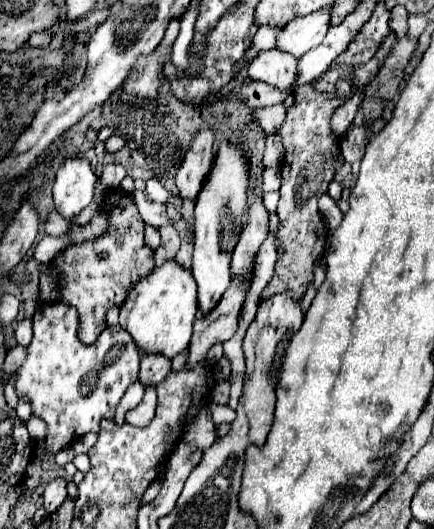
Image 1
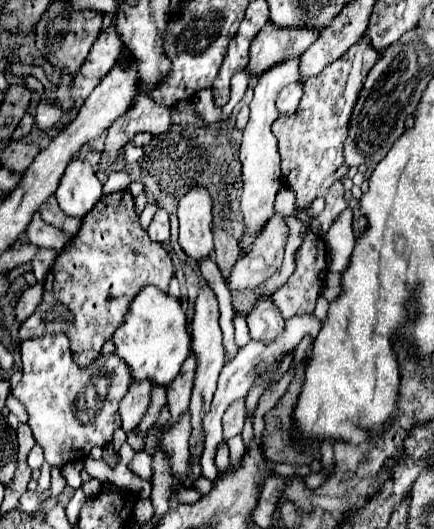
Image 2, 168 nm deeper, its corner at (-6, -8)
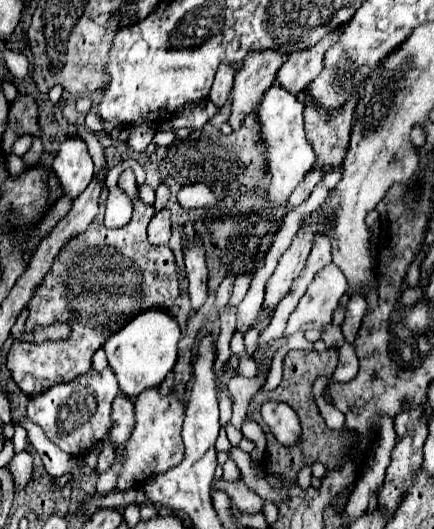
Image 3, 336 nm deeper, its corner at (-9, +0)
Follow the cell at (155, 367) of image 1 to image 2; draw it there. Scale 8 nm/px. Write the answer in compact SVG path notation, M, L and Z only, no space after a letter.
M134 380L130 384L130 390L120 404L120 408L122 408L122 430L124 432L130 432L140 424L142 416L146 414L148 406L150 406L150 400L152 400L152 396L150 396L152 386L154 384L150 380Z

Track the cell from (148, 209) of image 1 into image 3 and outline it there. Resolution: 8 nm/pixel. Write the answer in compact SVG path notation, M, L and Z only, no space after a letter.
M161 210L153 216L149 224L149 242L151 244L167 244L171 238L171 214L169 210Z

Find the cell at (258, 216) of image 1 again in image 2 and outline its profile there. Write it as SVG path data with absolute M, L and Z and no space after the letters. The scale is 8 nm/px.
M294 56L294 58L288 58L280 64L274 64L272 68L268 68L268 72L262 72L258 76L258 82L256 82L256 88L254 88L254 98L250 102L250 122L248 126L244 128L244 138L242 138L242 146L240 146L240 162L242 162L242 180L244 180L244 192L242 192L242 200L240 200L240 210L244 214L244 232L240 236L246 238L246 236L254 236L254 234L260 234L270 218L276 214L274 212L274 198L276 198L276 192L278 188L282 186L282 172L280 172L280 154L278 154L278 140L276 136L272 134L272 122L280 116L278 108L276 108L276 96L278 92L288 84L288 82L298 82L302 76L300 76L300 56Z

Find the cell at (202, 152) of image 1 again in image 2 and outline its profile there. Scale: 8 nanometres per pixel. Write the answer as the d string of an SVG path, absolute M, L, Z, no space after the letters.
M206 186L192 188L178 202L180 220L180 246L184 252L198 260L214 250L212 240L212 196Z

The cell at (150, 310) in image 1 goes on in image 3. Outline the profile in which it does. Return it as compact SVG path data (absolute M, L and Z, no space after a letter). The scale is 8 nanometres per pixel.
M157 308L135 316L117 334L113 334L103 344L103 348L107 354L109 368L117 376L121 394L127 396L129 400L135 400L143 390L157 388L175 366L179 338L181 334L177 320L173 320L167 312L159 312Z

